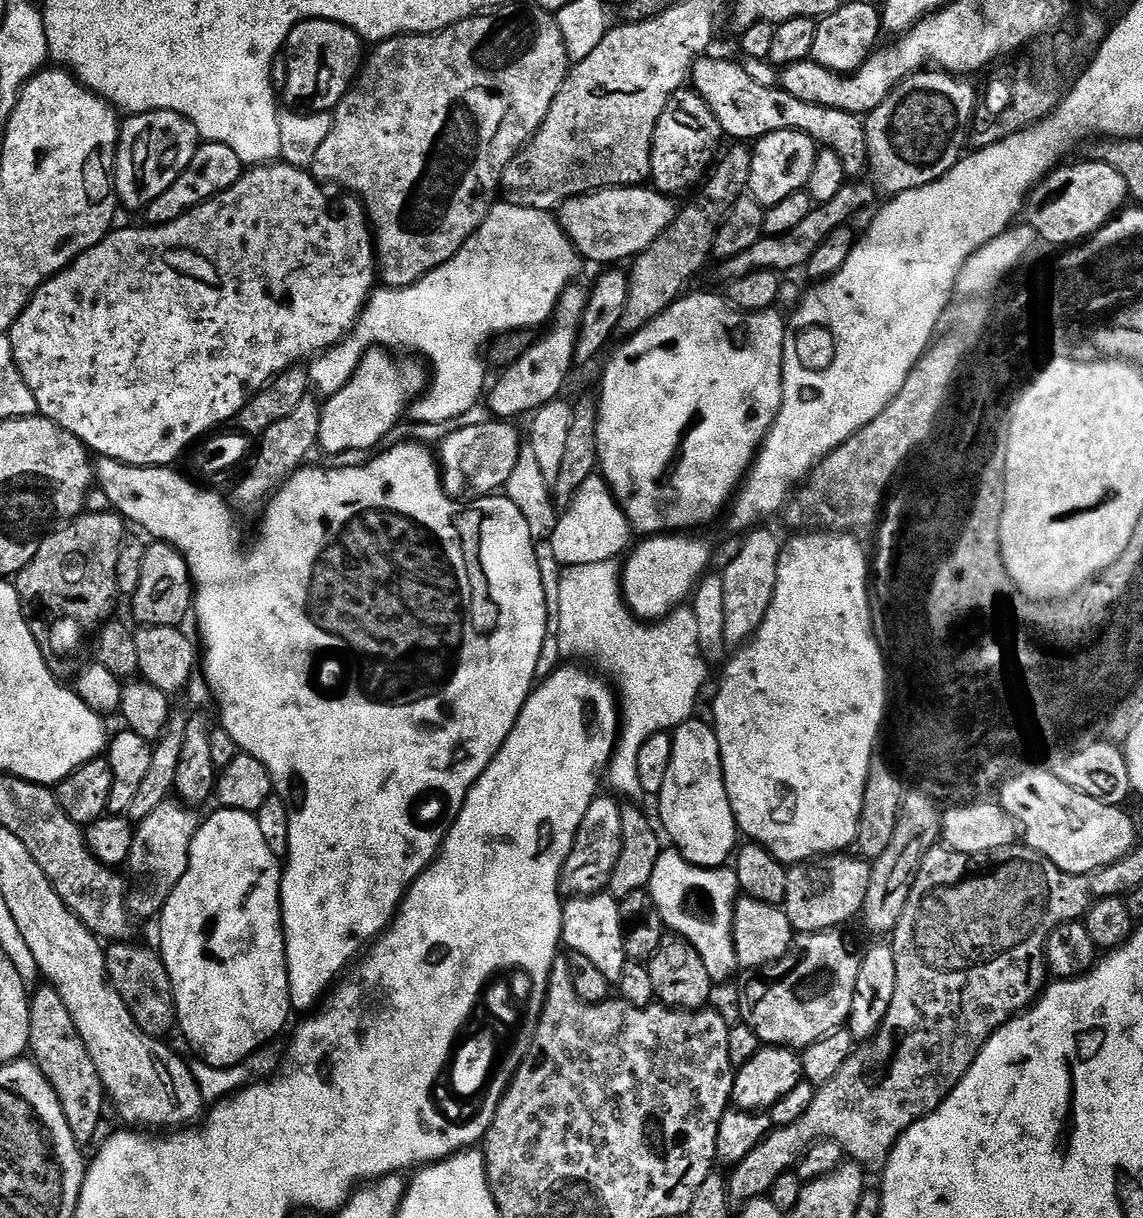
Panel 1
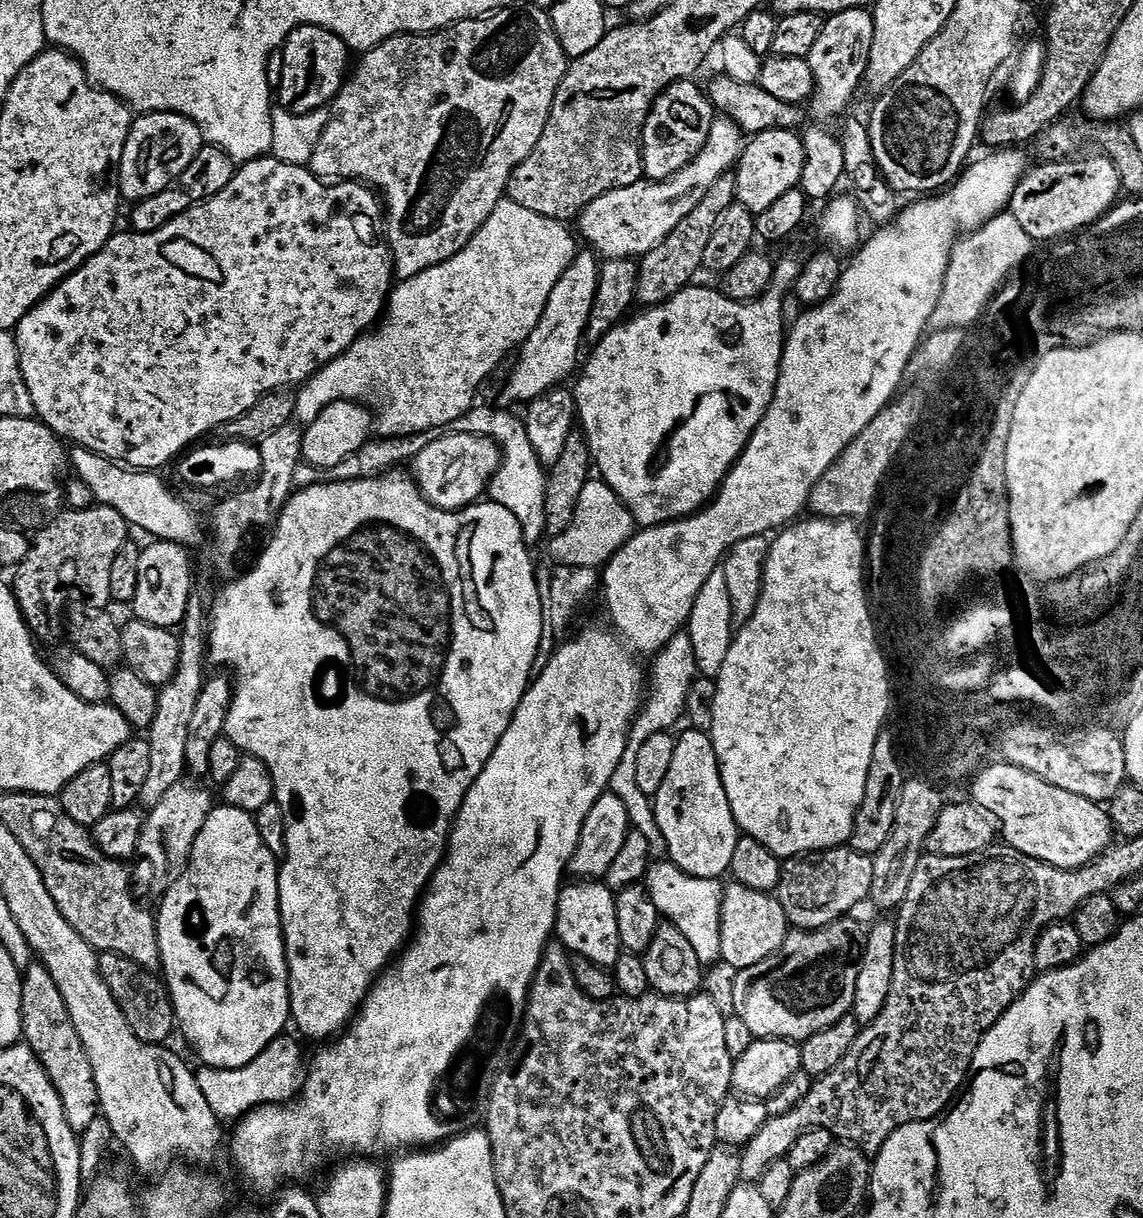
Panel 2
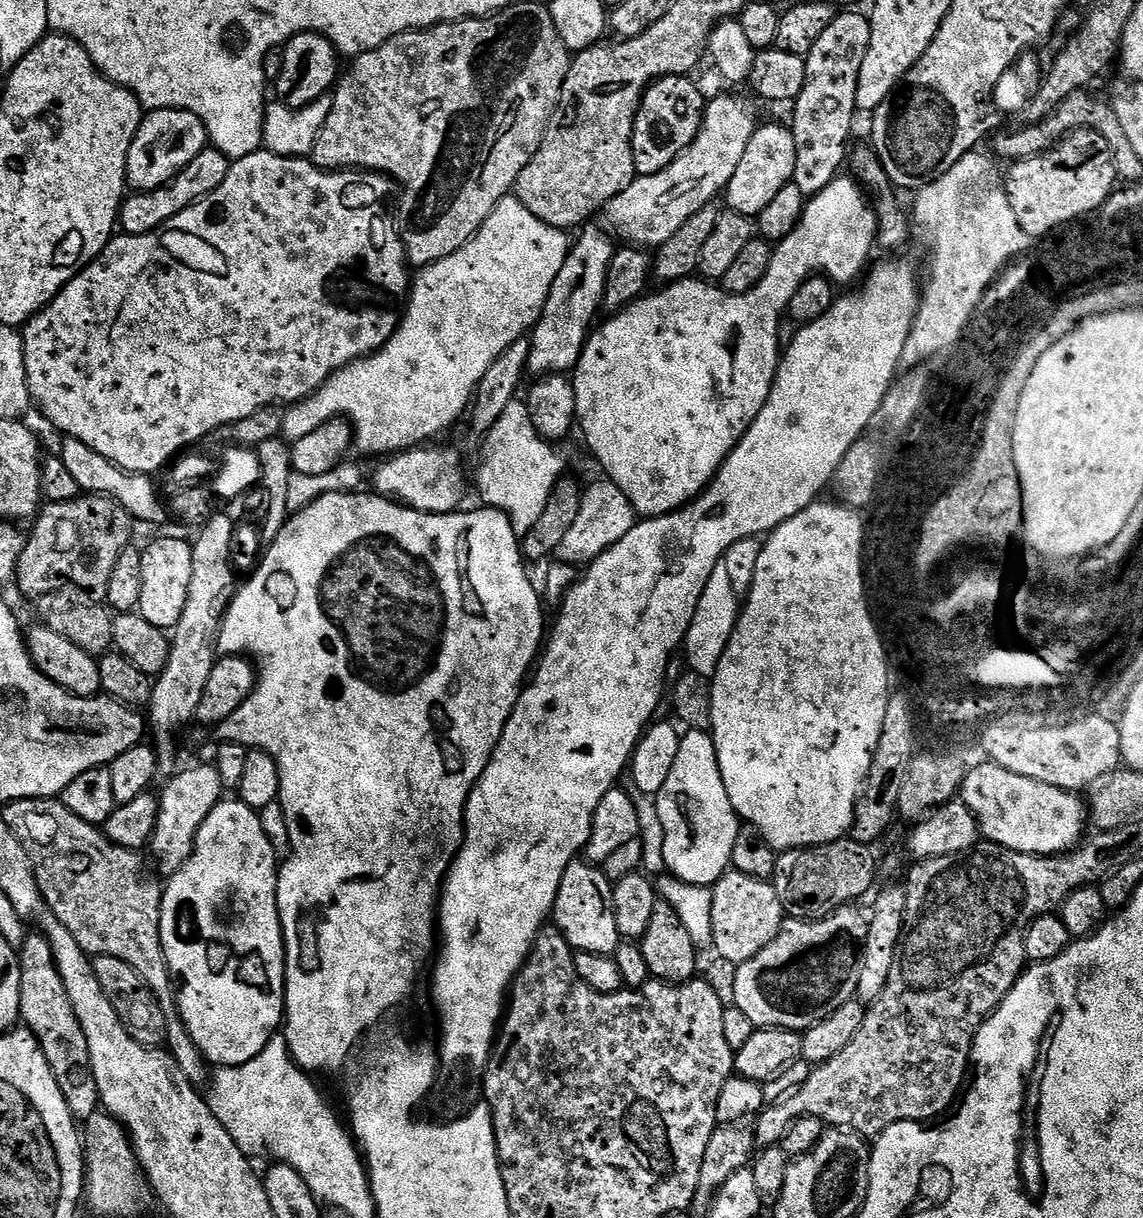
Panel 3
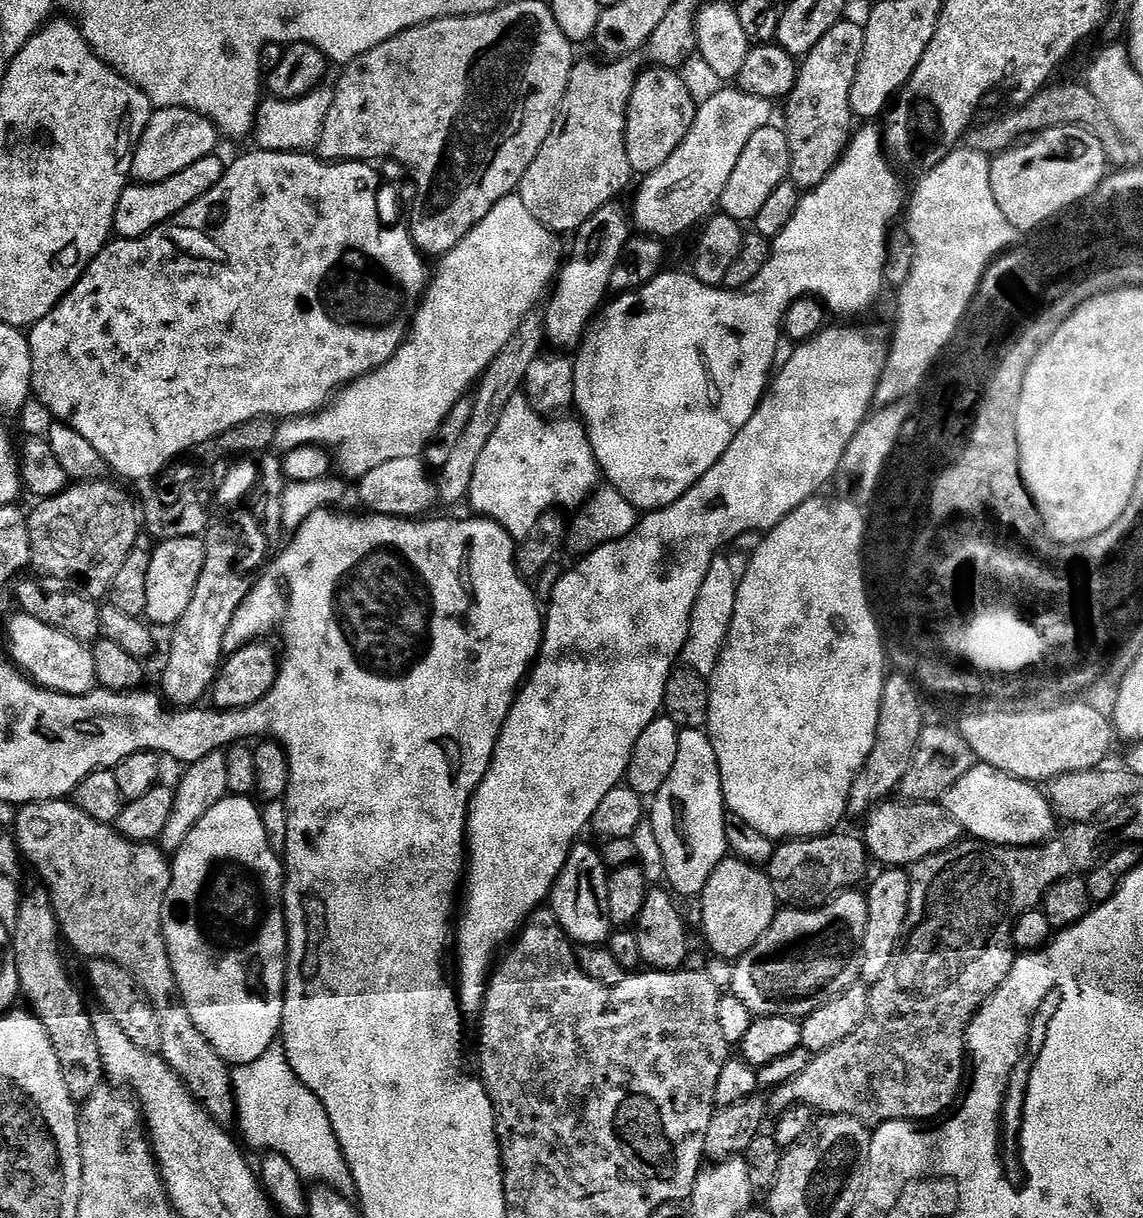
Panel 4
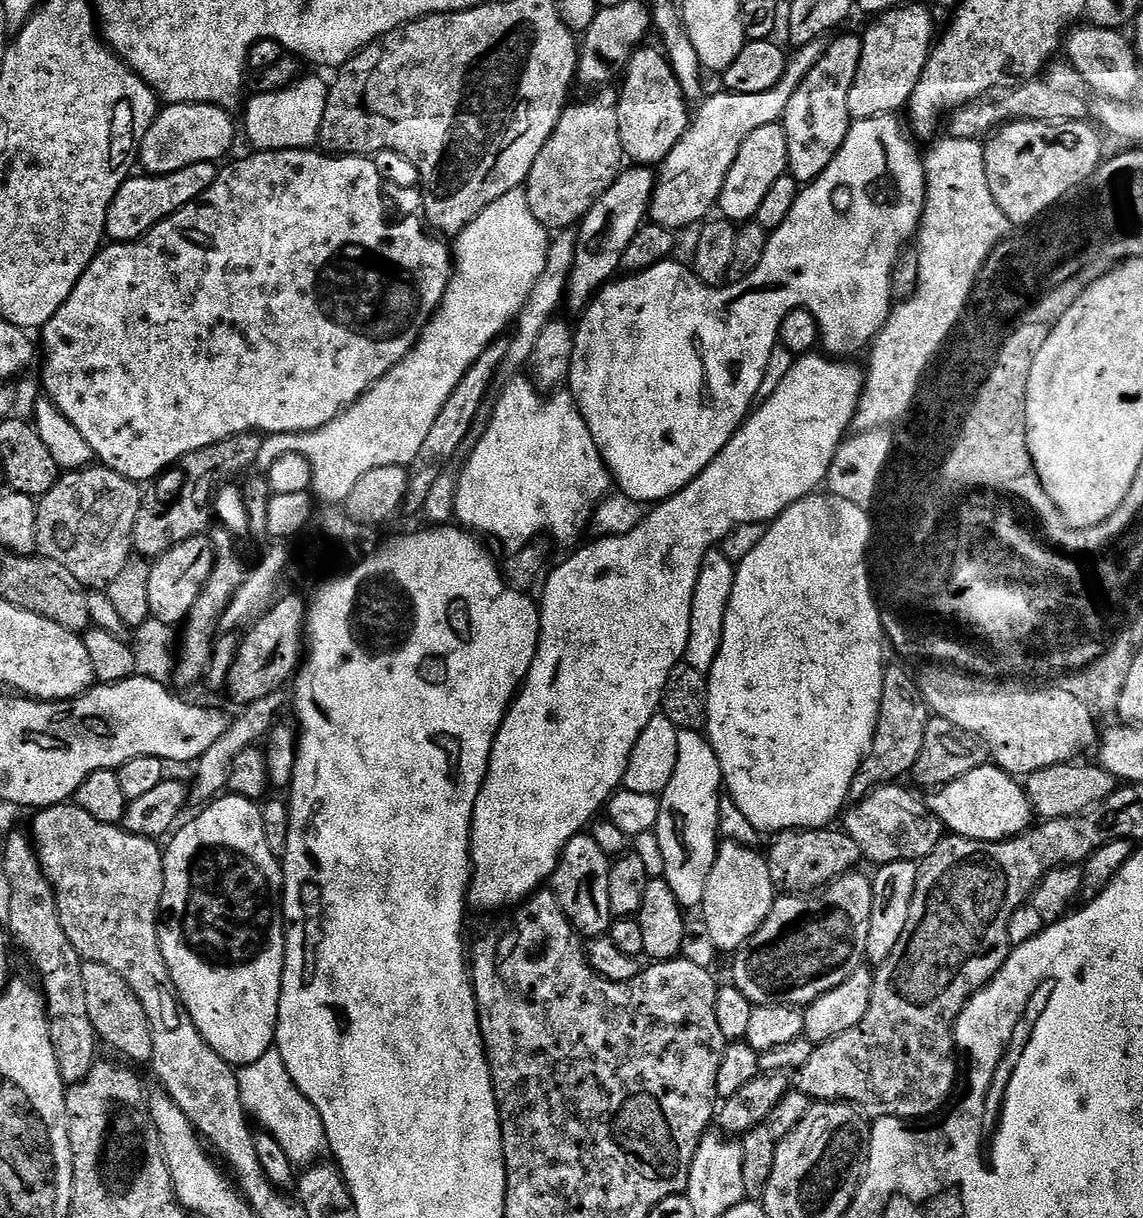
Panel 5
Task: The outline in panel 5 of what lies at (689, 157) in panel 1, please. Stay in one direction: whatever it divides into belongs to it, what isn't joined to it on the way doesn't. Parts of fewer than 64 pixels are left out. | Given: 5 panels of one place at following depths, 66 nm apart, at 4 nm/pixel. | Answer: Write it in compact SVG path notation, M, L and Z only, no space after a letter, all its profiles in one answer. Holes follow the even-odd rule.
M641 46L631 53L627 57L626 63L623 65L624 68L624 81L620 84L620 97L614 100L614 107L616 109L616 125L618 126L618 134L620 135L620 145L624 151L625 157L633 165L636 166L659 166L664 163L664 159L670 154L670 150L674 150L674 146L679 142L684 136L685 130L687 130L690 123L690 108L688 108L684 103L686 103L685 97L680 91L680 85L676 83L676 78L672 74L671 65L668 63L667 57L656 48L648 48L649 46Z

